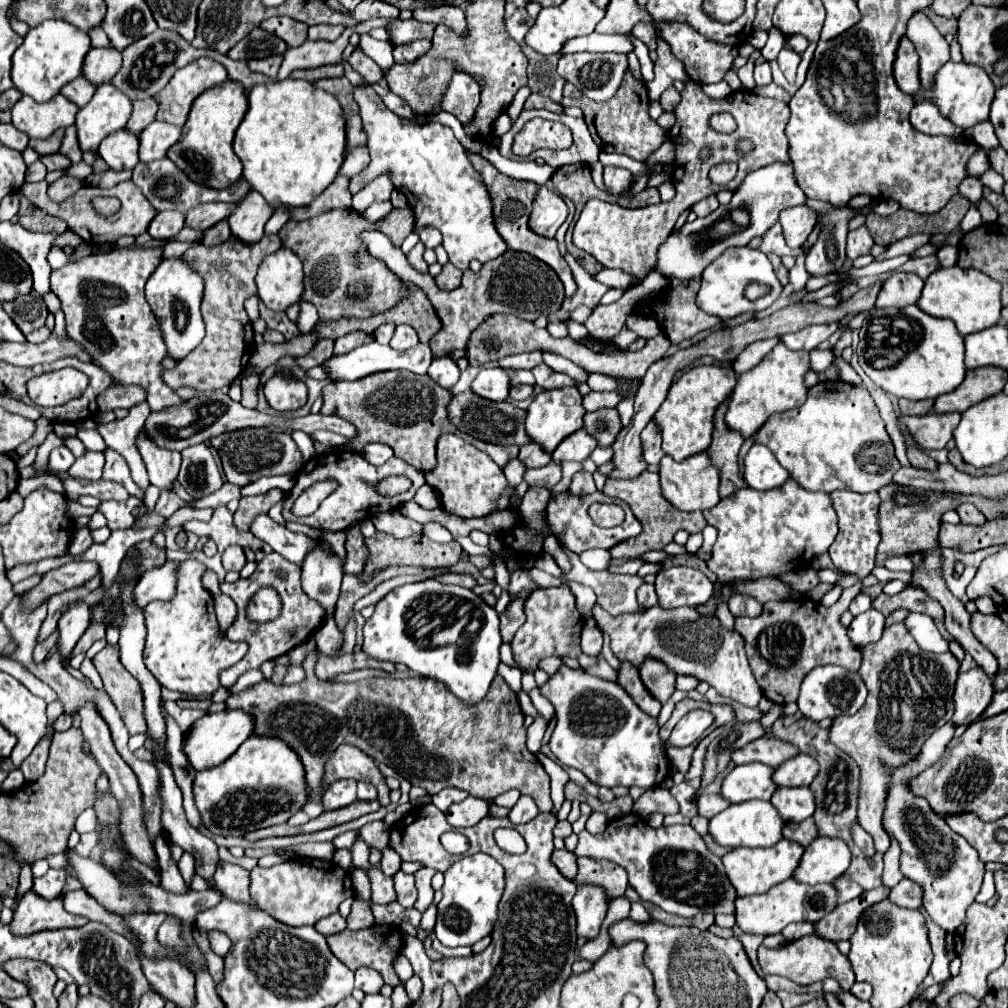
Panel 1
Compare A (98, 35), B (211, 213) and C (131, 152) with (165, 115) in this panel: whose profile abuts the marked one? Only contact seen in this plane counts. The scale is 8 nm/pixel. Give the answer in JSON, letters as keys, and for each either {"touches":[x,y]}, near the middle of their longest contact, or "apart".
{"A":"apart","B":"apart","C":"apart"}

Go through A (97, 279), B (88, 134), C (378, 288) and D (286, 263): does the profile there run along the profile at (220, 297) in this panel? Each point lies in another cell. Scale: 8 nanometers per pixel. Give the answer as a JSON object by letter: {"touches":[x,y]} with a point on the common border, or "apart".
{"A":{"touches":[164,381]},"B":"apart","C":{"touches":[279,239]},"D":{"touches":[259,266]}}

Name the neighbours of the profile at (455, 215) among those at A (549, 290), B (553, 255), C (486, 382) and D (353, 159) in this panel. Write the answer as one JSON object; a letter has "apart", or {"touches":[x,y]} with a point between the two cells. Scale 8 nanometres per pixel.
{"A":{"touches":[496,257]},"B":{"touches":[488,196]},"C":"apart","D":{"touches":[365,166]}}

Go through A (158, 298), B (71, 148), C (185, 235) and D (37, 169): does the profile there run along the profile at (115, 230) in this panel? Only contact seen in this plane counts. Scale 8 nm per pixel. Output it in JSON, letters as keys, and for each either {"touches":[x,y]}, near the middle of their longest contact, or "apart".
{"A":"apart","B":"apart","C":"apart","D":{"touches":[34,181]}}

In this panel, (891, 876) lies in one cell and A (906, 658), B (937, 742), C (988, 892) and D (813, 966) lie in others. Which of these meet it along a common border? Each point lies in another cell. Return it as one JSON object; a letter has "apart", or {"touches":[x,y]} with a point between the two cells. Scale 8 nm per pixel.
{"A":{"touches":[889,847]},"B":{"touches":[899,856]},"C":"apart","D":"apart"}

